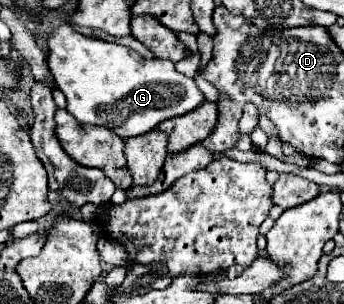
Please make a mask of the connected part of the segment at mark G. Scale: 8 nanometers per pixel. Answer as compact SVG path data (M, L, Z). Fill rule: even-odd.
M70 25L52 33L48 49L48 67L56 87L66 95L66 111L78 123L108 127L122 139L148 133L164 119L188 113L204 101L194 79L178 73L172 61L146 61L124 45L86 37Z

